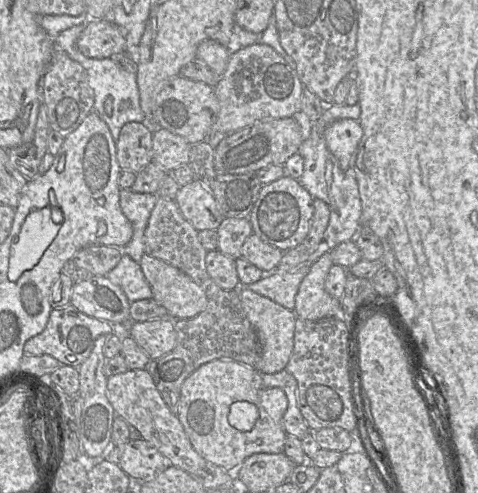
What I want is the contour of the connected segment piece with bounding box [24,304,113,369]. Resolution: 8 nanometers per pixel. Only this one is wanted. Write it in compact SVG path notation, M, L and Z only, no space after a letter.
M68 304L52 308L45 329L24 344L24 355L50 355L63 365L79 369L80 365L89 357L96 339L101 335L112 334L113 324L90 317Z

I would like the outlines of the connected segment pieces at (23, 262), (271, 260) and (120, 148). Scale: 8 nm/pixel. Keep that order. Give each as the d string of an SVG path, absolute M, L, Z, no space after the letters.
M51 205L30 211L21 227L17 242L11 248L8 268L10 281L16 281L24 271L32 269L39 263L42 255L57 236L62 223L63 220L59 224L52 220Z
M252 233L241 247L241 258L250 262L263 272L274 272L280 263L283 252L262 241Z
M139 122L126 123L116 144L117 161L121 169L135 173L152 161L153 129Z

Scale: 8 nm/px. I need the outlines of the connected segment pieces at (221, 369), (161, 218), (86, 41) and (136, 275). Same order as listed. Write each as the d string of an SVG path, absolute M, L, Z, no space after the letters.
M216 359L201 365L182 384L178 419L196 452L226 472L235 472L253 454L278 454L284 451L287 434L283 427L283 415L288 400L281 388L264 387L262 375L256 369L232 359Z
M158 197L144 233L145 253L180 269L202 288L209 300L224 290L213 281L207 272L206 255L208 251L200 242L198 233L199 231L182 215L175 200Z
M110 18L90 19L77 40L77 48L89 58L109 58L127 50L125 37L126 30Z
M123 254L116 267L107 274L107 278L122 289L130 303L153 297L139 262L126 254Z

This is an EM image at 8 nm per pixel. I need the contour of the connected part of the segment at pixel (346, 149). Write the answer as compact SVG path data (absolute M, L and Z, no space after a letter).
M337 120L326 127L323 134L328 150L338 160L340 168L350 171L351 157L363 136L359 121Z

